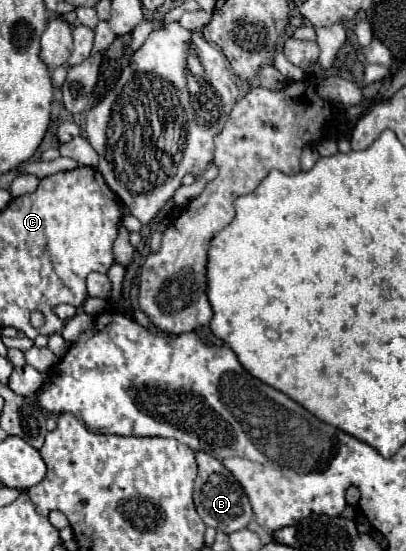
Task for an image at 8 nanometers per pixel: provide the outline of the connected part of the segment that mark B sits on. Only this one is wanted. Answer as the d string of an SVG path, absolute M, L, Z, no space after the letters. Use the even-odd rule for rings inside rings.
M198 451L196 461L198 461L198 477L194 483L194 503L196 503L196 509L198 509L198 515L202 517L202 521L206 525L214 527L216 531L224 531L224 533L234 533L234 531L244 529L252 519L252 507L250 507L250 501L248 501L242 485L212 455Z

